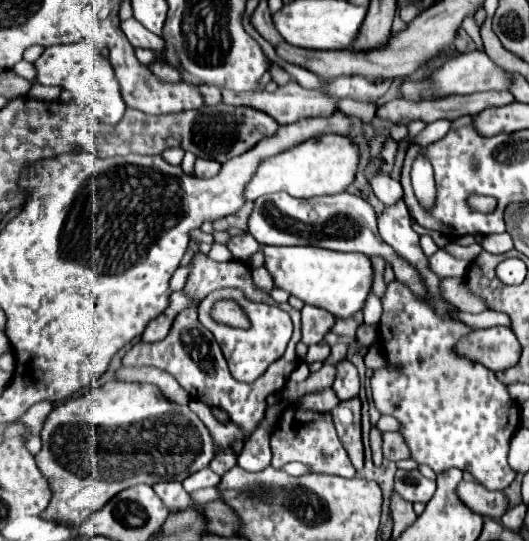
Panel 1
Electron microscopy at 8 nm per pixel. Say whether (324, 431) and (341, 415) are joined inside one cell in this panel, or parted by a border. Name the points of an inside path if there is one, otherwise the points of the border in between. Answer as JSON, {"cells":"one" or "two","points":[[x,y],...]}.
{"cells":"two","points":[[330,413],[338,438],[357,471]]}

